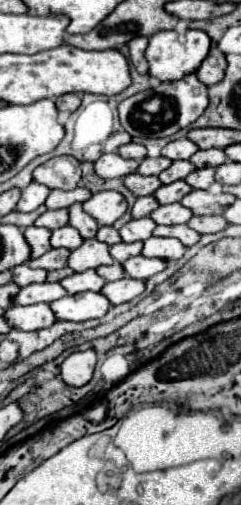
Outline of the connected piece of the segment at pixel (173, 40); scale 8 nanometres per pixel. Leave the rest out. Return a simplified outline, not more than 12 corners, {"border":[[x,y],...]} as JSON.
{"border":[[158,31],[146,49],[148,75],[178,81],[210,49],[204,31]]}

